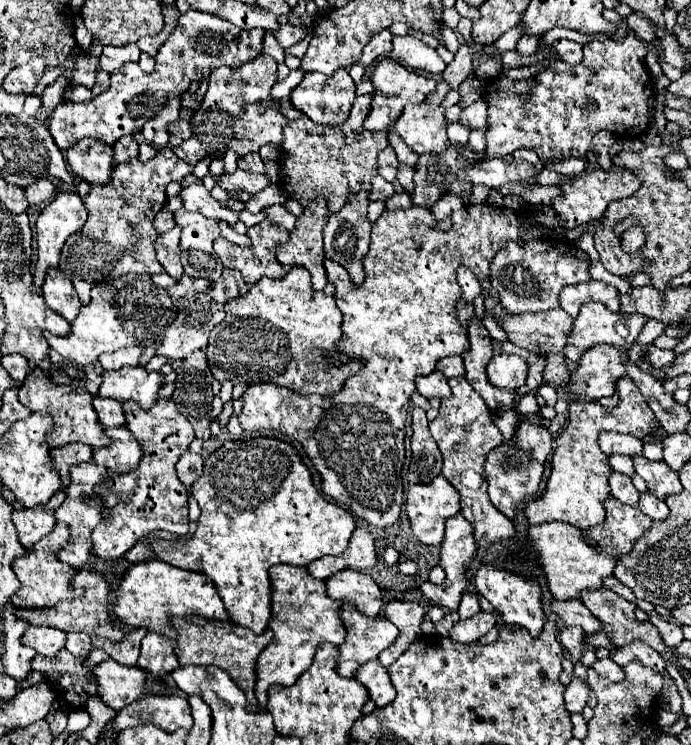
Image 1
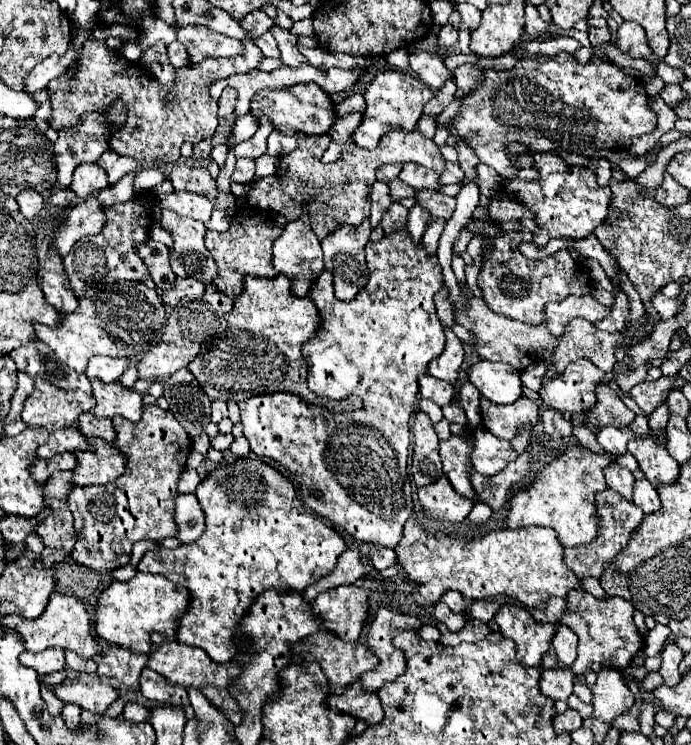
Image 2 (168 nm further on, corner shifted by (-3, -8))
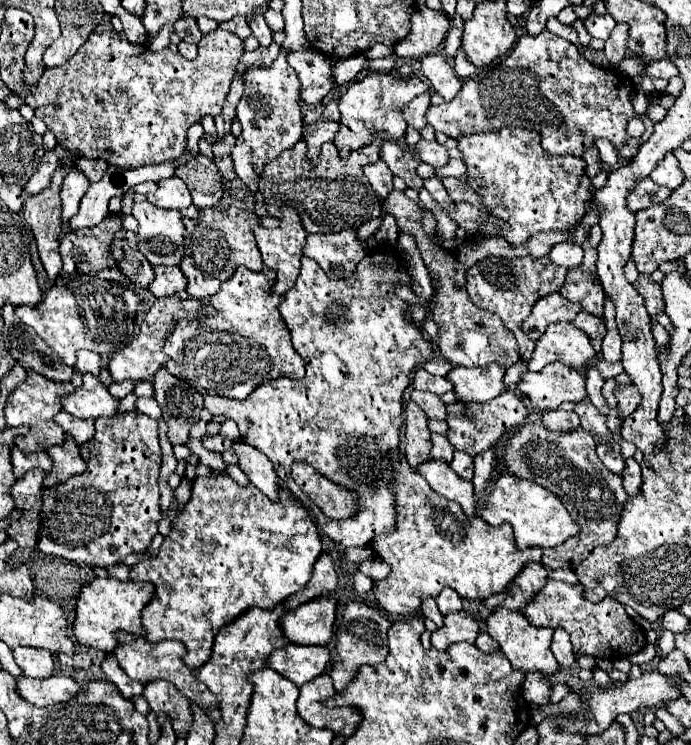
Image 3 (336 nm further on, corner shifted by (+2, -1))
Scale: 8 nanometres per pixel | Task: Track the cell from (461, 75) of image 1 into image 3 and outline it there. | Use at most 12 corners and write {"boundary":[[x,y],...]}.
{"boundary":[[427,94],[417,96],[403,108],[403,120],[417,132],[427,126],[425,112],[429,108]]}

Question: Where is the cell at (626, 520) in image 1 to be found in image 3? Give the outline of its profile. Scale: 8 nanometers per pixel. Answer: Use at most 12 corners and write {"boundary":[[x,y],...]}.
{"boundary":[[523,424],[499,464],[551,490],[581,528],[543,550],[577,568],[615,540],[627,492],[589,432]]}

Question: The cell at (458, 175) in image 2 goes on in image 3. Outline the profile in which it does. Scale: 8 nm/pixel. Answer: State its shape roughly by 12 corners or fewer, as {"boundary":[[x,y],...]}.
{"boundary":[[419,140],[415,152],[433,168],[445,166],[449,154],[437,142]]}

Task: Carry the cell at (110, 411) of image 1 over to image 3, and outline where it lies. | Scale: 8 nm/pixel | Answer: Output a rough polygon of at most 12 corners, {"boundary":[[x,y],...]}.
{"boundary":[[67,412],[53,420],[75,444],[91,440],[95,426],[91,420],[77,420]]}

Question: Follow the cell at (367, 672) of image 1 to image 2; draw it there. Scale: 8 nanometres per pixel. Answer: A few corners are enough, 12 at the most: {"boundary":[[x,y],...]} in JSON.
{"boundary":[[354,683],[342,695],[332,695],[328,707],[380,723],[384,707],[376,691]]}

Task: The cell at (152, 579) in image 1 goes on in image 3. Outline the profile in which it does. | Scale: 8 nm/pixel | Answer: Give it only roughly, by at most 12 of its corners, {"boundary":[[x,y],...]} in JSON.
{"boundary":[[93,578],[75,604],[79,644],[111,652],[143,636],[153,584]]}

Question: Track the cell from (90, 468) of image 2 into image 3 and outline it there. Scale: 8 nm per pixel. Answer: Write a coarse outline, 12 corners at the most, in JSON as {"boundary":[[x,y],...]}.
{"boundary":[[69,434],[63,444],[47,448],[53,468],[45,488],[85,472],[85,462]]}

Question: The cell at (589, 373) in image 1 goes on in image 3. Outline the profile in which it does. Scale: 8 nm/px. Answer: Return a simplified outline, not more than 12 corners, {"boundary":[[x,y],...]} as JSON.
{"boundary":[[549,364],[527,372],[517,390],[531,410],[557,410],[581,402],[585,382],[579,370]]}

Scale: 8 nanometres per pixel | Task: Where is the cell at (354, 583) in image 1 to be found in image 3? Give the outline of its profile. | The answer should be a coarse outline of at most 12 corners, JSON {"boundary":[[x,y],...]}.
{"boundary":[[335,598],[311,600],[281,616],[291,644],[333,638]]}

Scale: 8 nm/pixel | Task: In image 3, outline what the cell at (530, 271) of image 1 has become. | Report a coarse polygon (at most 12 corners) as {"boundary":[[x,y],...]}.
{"boundary":[[485,258],[467,270],[471,302],[501,318],[520,357],[533,304],[559,292],[567,268],[545,258]]}

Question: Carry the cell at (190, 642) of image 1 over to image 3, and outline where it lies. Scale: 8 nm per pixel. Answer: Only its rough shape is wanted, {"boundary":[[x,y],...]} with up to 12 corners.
{"boundary":[[115,632],[111,656],[143,686],[171,682],[213,722],[215,696],[185,666],[177,640]]}

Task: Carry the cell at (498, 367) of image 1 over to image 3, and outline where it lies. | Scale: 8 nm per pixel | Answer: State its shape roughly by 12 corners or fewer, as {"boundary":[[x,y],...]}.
{"boundary":[[453,368],[461,402],[489,402],[505,390],[505,368]]}

